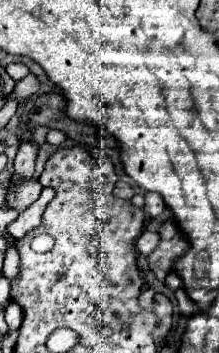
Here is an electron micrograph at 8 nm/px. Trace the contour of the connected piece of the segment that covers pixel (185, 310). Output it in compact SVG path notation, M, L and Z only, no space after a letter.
M179 287L175 291L175 296L177 297L177 302L180 308L180 314L185 317L191 317L197 312L197 308L190 298L187 298L188 295L183 287Z

